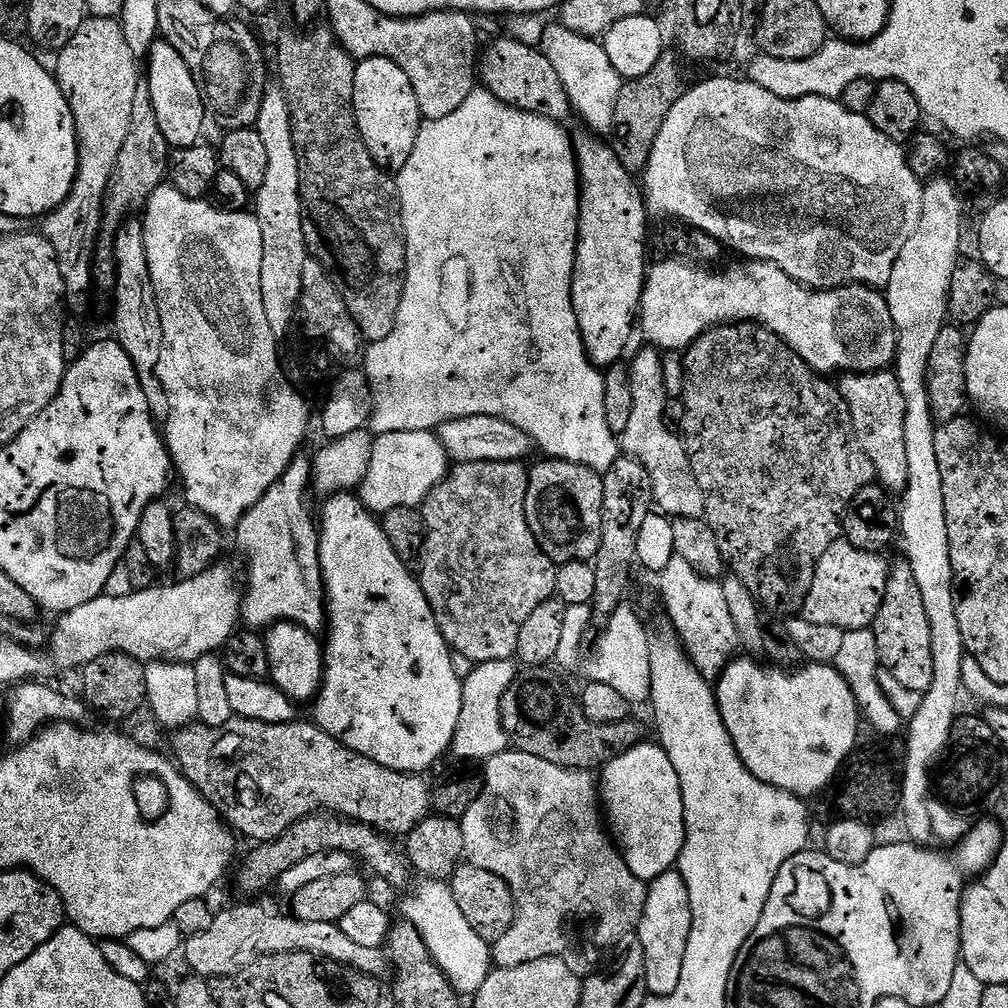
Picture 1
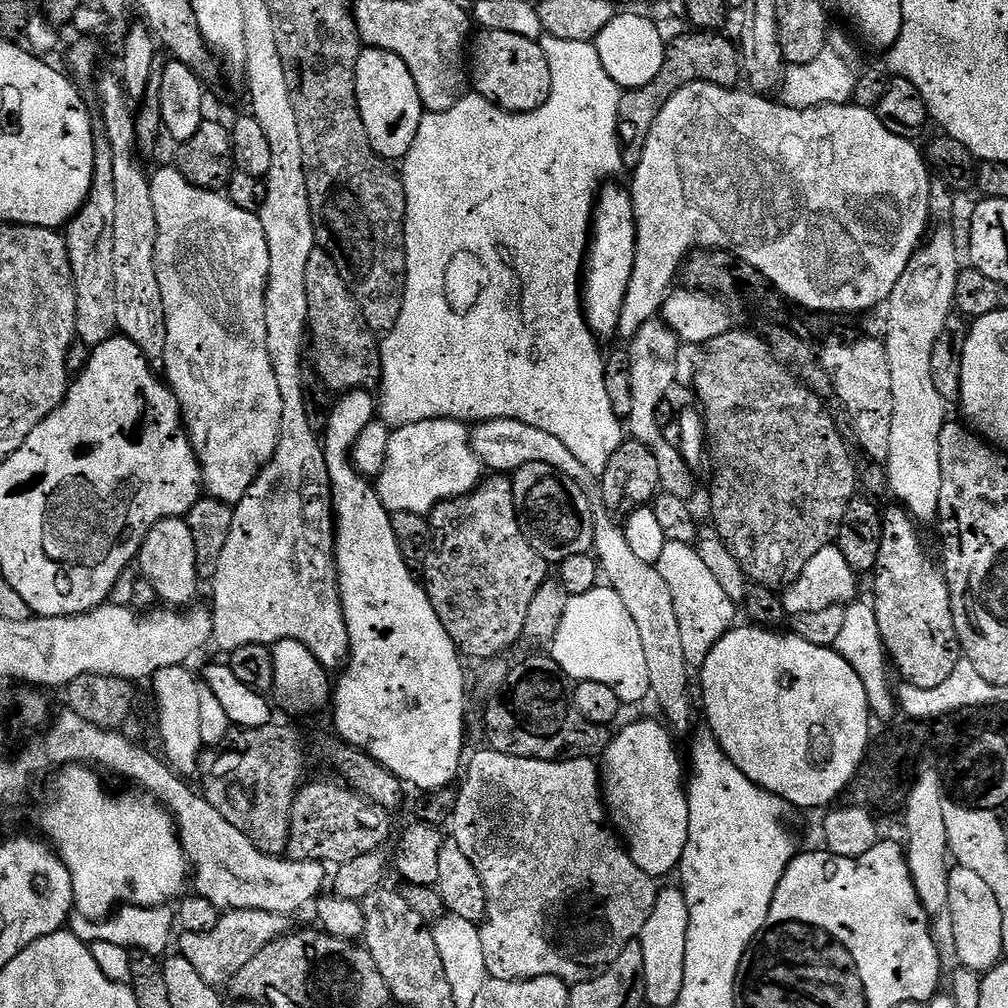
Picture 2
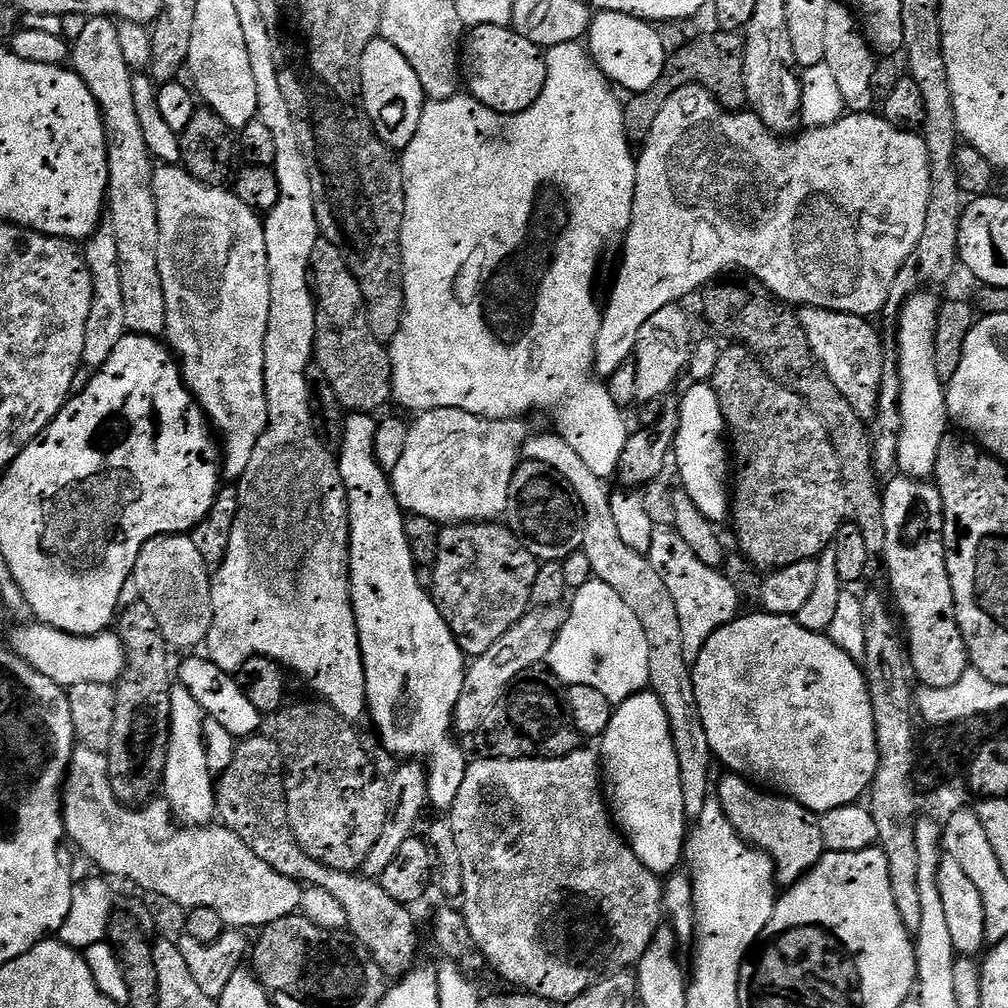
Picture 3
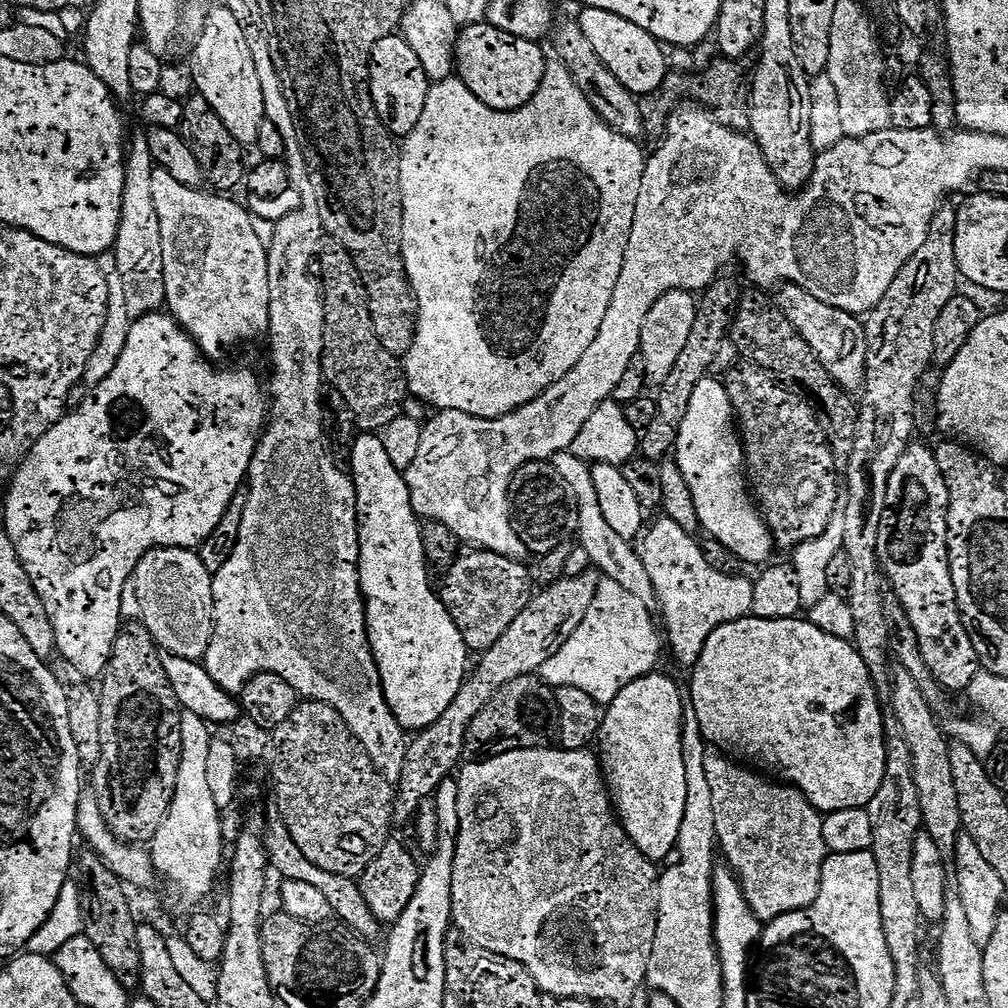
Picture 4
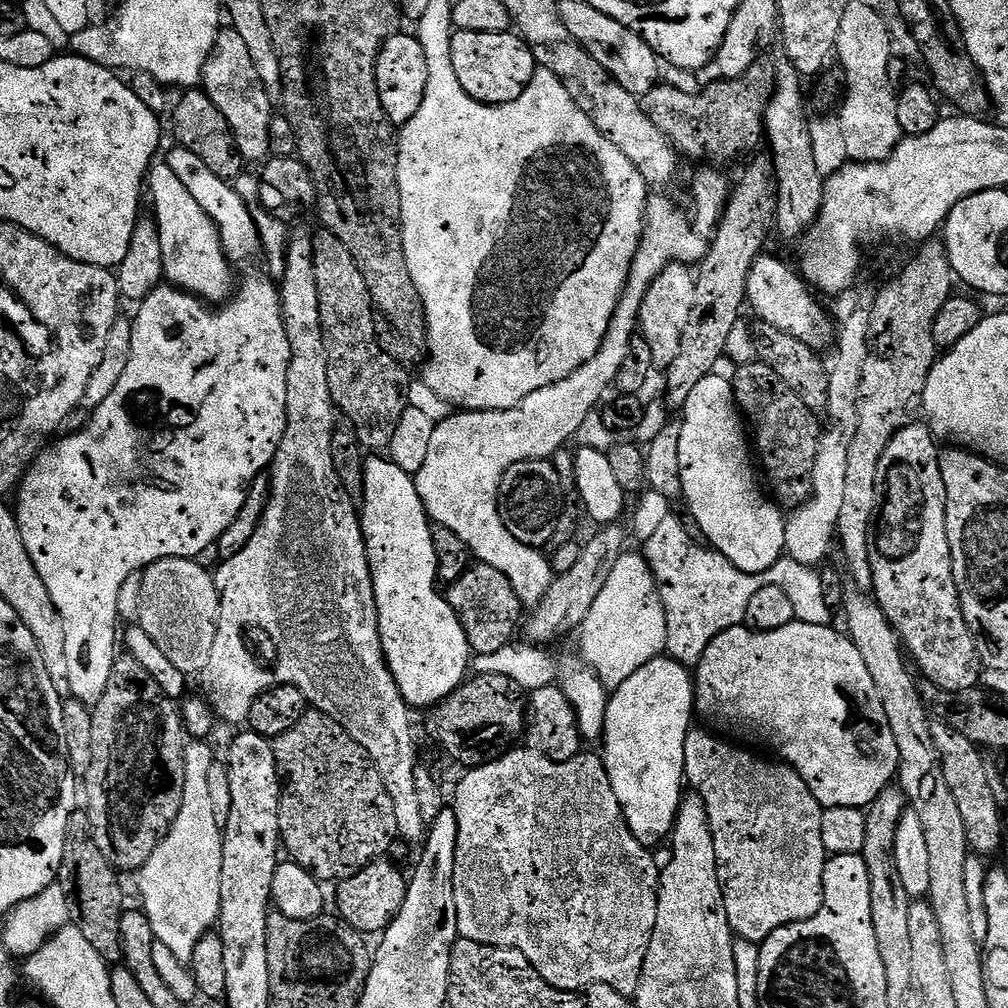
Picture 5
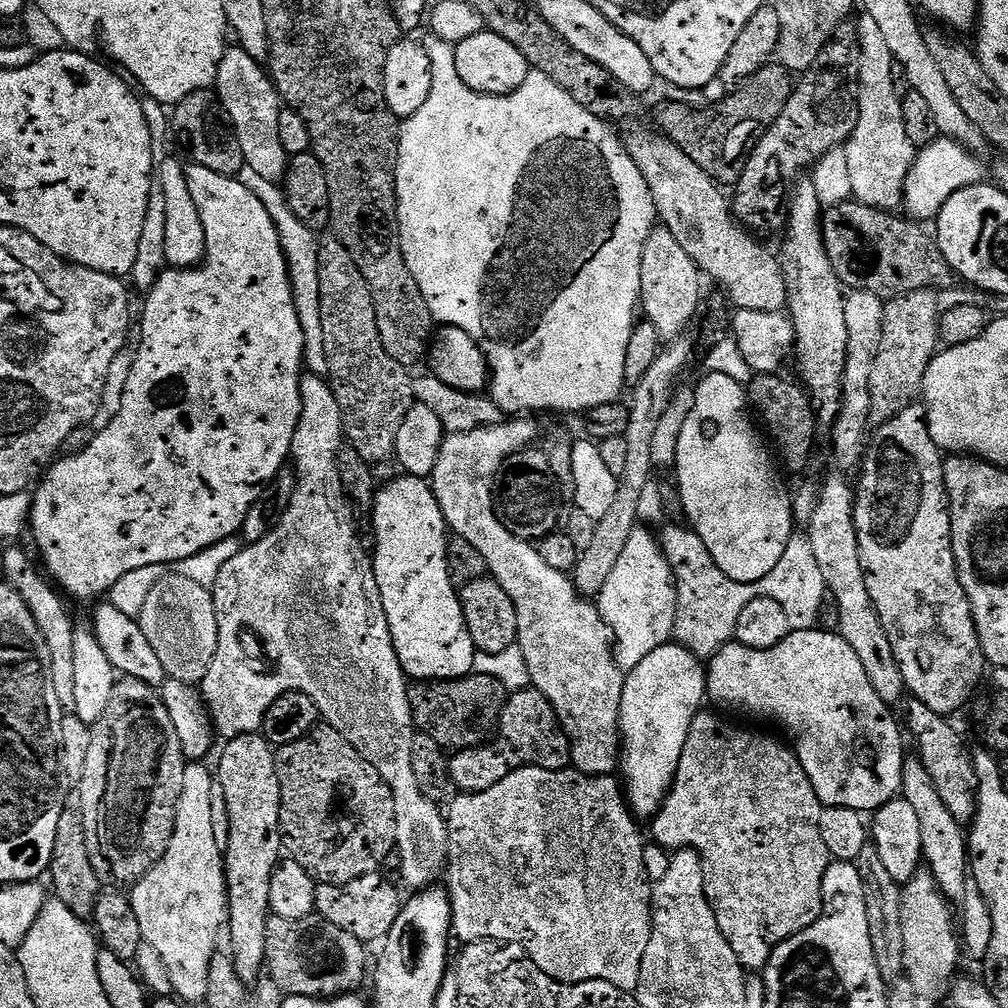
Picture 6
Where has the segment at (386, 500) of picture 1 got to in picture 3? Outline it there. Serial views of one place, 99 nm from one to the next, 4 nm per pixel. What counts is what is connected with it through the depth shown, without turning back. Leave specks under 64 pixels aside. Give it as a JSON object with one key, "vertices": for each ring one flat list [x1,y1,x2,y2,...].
{"vertices":[[439,408,419,413,411,421,406,450,398,466,390,473,396,500,405,513,425,516,445,525,469,522,496,522,508,511,508,491,516,469,522,460,522,445,527,442,530,429,519,420,483,420,466,414,466,410]]}

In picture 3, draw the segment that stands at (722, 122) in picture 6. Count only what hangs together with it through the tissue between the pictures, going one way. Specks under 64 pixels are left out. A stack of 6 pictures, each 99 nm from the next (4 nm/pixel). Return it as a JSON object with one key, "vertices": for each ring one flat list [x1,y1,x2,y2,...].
{"vertices":[[712,30,709,36,700,36,697,40,690,41,685,48,678,49,673,56,671,53,665,59,664,69,658,82,654,82,654,86,650,86,650,90,642,90,629,95,628,104,626,100,623,105,624,128,628,132,629,141,647,140,666,98,670,98,670,94,674,94,674,90,691,84,696,84,712,93,723,108,743,109,748,102,746,74,744,73,744,36,739,32]]}

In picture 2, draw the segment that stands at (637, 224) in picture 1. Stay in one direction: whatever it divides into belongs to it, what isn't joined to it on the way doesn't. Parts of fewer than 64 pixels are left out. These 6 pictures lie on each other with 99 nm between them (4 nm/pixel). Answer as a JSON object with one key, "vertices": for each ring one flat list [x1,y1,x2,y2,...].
{"vertices":[[609,182,601,187,596,197,592,234,582,277,584,317,590,330,601,341,619,333,622,304,626,302,626,290,630,286,630,276,634,274,635,253,636,219,631,191,627,187,619,188,616,182]]}

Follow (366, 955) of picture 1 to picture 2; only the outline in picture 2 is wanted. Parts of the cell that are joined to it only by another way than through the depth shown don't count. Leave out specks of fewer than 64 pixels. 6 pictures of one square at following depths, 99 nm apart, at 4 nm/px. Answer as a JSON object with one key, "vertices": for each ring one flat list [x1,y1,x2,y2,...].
{"vertices":[[228,910,221,915,214,930,202,934,181,931,178,936,178,952,186,958,186,962,190,962,190,966,194,966,194,970,198,970,199,976,206,983,213,986,227,985,234,978,234,974,238,974,238,970,242,970,242,966,246,966,246,962,250,962,250,958,258,954,258,950,282,936,289,935,288,923,289,917,270,914,264,910]]}

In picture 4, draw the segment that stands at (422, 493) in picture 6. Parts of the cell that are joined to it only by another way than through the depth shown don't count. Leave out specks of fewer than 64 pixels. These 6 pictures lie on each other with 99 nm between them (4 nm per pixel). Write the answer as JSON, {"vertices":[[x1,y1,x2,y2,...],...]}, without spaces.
{"vertices":[[376,434,357,435,350,461,352,485,356,487,356,521,360,527,360,589,366,601,368,637,378,666,386,702,400,725,415,734,428,728,454,702,454,694,464,685,470,668,470,653,454,626,454,618,440,601,437,589,428,581,430,569,422,550,421,521,410,502,410,490,404,472,390,462,383,439]]}

